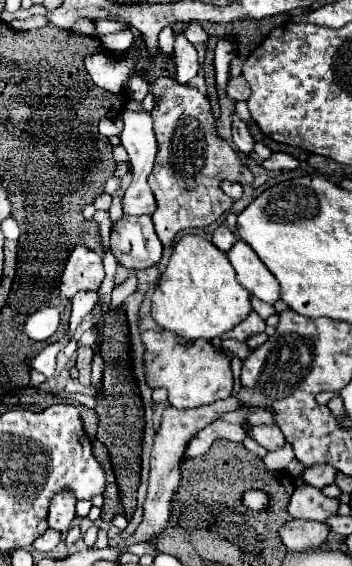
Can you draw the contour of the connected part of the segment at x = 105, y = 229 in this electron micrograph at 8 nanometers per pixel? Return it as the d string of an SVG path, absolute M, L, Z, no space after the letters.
M96 210L94 220L97 222L101 234L103 251L107 251L110 246L111 222L108 211Z

